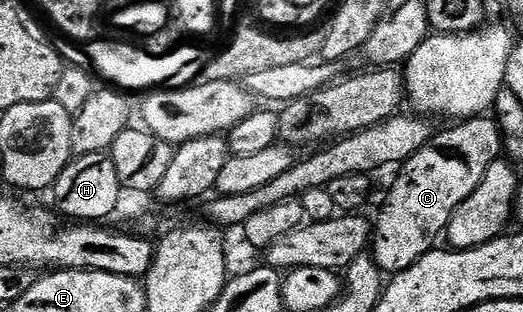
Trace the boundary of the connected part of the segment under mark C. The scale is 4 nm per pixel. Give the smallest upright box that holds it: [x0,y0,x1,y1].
[370,118,502,274]

